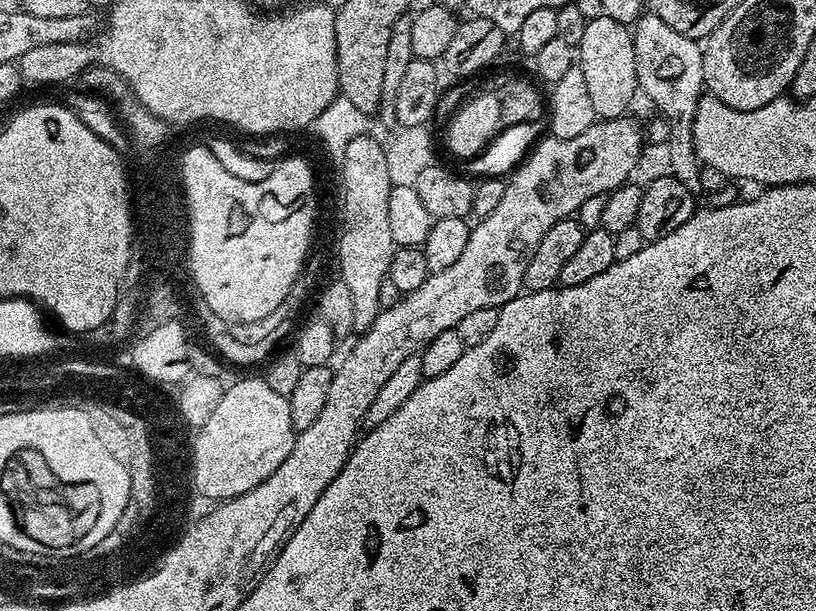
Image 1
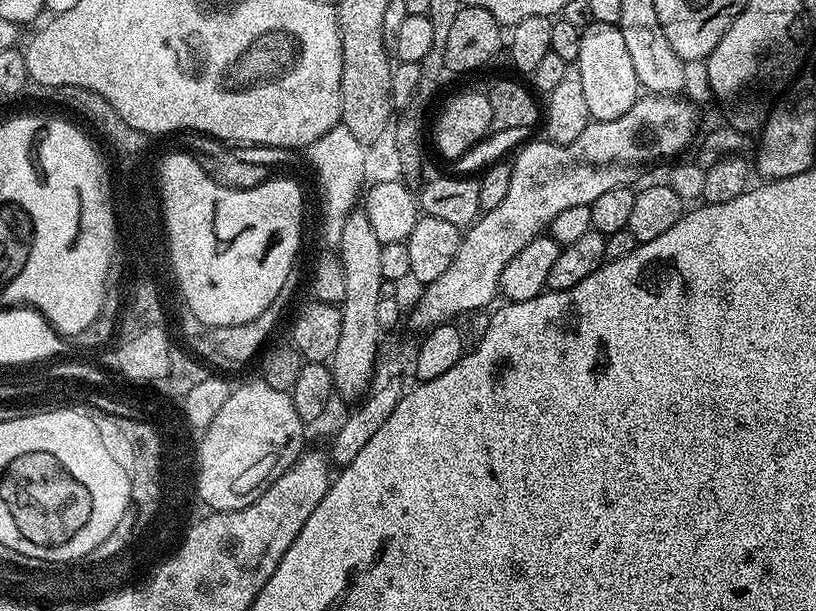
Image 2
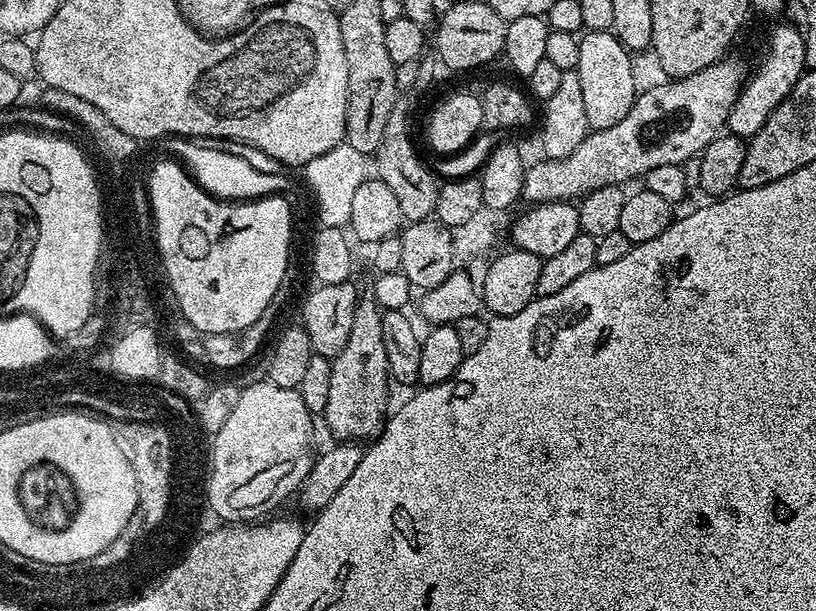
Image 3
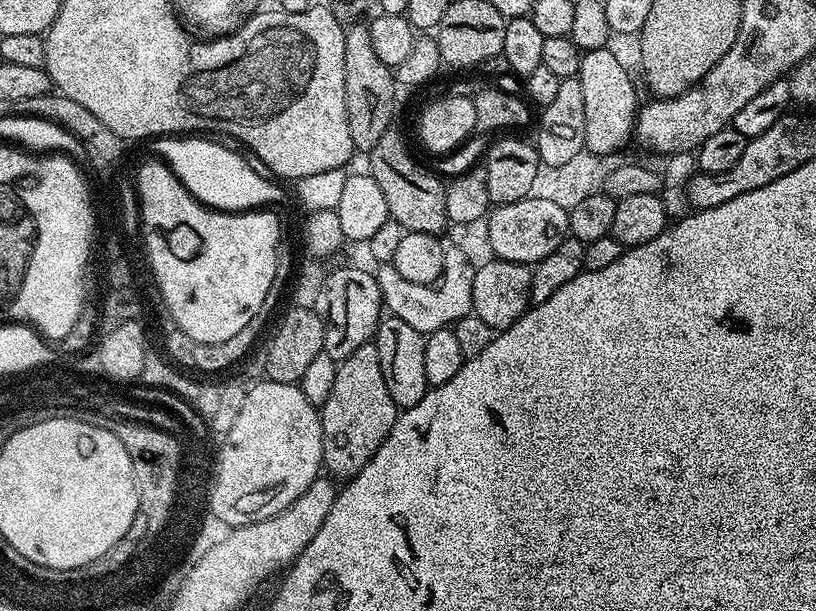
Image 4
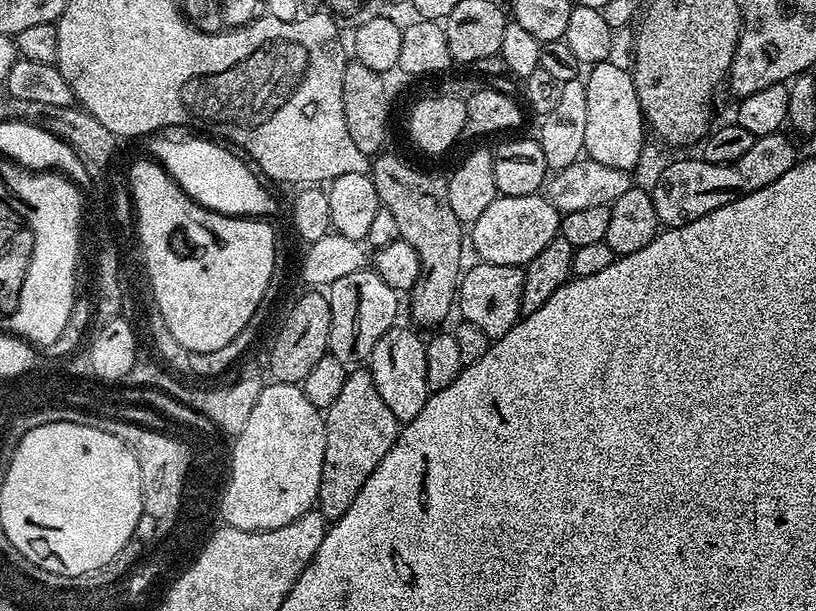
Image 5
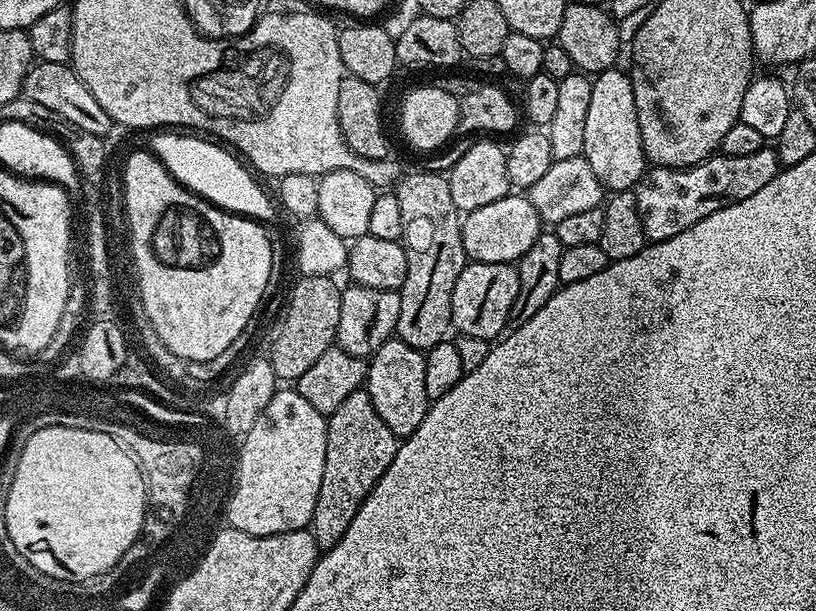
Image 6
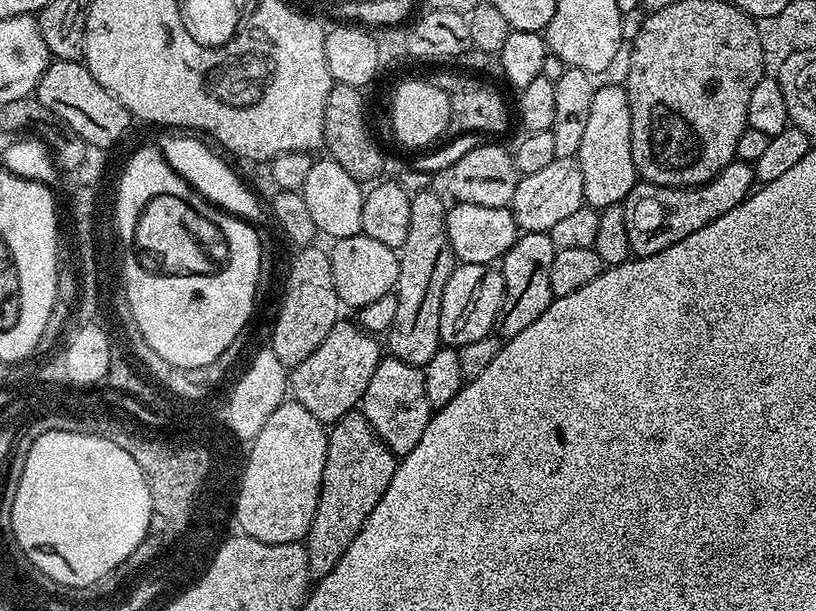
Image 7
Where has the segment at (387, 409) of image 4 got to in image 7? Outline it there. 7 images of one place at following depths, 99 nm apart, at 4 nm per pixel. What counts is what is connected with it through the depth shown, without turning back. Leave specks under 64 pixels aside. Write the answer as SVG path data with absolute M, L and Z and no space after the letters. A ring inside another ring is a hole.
M360 410L348 412L331 425L327 433L326 466L322 470L318 506L306 537L308 574L312 578L330 574L338 558L346 554L350 542L354 542L358 530L362 530L382 494L386 494L386 486L390 486L398 463L398 457L371 428Z

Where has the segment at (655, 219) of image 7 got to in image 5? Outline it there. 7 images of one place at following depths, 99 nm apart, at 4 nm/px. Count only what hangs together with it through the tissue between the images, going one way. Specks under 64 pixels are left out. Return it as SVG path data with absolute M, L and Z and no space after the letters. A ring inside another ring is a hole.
M779 131L756 138L750 150L732 164L715 165L714 162L697 158L676 160L666 165L660 177L650 184L654 210L661 225L681 228L694 222L694 218L710 214L710 210L718 210L754 190L762 190L762 186L770 186L770 182L778 182L778 178L793 168L798 159L795 146L784 135L783 131Z

